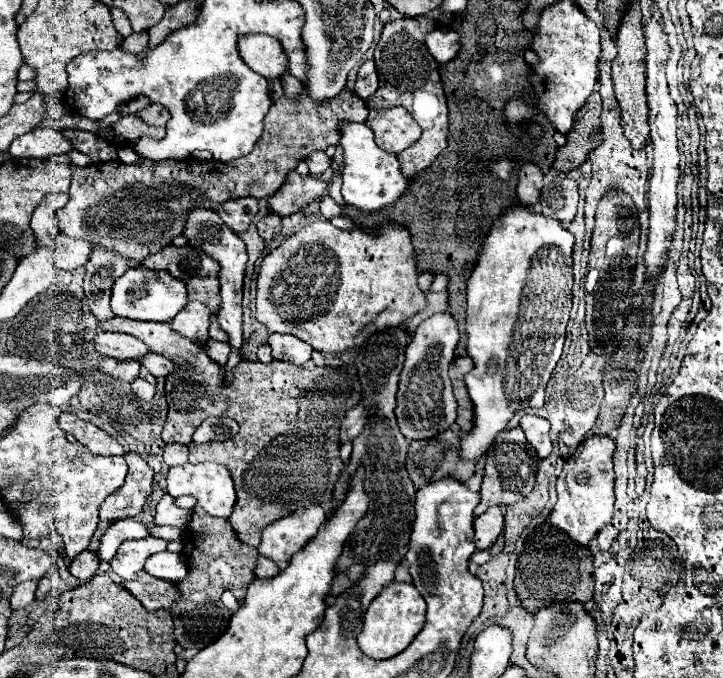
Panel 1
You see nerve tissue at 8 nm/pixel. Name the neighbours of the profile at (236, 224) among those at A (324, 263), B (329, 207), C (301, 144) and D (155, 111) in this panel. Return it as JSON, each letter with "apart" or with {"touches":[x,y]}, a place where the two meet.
{"A":"apart","B":"apart","C":{"touches":[236,198]},"D":"apart"}

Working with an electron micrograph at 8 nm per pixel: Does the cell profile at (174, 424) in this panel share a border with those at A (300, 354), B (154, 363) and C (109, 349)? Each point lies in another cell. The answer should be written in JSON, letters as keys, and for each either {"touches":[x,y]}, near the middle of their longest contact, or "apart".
{"A":{"touches":[291,361]},"B":{"touches":[169,359]},"C":{"touches":[128,333]}}

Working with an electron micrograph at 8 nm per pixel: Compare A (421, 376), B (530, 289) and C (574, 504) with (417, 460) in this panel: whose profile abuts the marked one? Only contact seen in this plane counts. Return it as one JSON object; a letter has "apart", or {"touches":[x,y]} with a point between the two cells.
{"A":{"touches":[432,436]},"B":{"touches":[459,453]},"C":"apart"}

